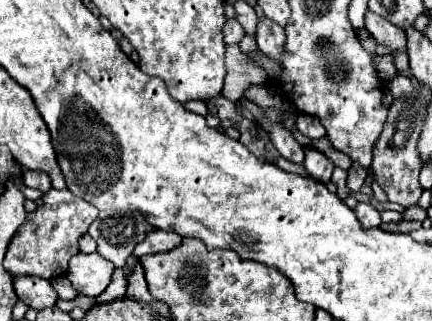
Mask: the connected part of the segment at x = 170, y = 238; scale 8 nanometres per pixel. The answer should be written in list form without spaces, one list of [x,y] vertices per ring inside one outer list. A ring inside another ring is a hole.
[[[153,229],[149,231],[149,235],[145,237],[145,241],[141,241],[141,245],[135,247],[133,255],[141,257],[141,255],[149,255],[149,253],[161,253],[161,251],[171,251],[175,247],[181,245],[181,237],[173,231],[161,231],[161,229]]]

